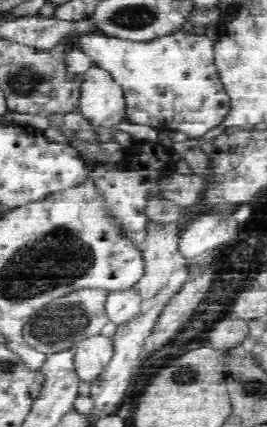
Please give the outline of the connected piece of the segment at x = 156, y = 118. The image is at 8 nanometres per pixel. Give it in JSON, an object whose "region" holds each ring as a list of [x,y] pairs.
{"region":[[[202,30],[194,34],[179,31],[146,43],[125,41],[104,33],[79,38],[79,47],[92,55],[99,68],[107,70],[123,89],[128,105],[126,121],[147,124],[159,132],[178,130],[184,132],[188,139],[202,138],[212,128],[222,125],[231,113],[232,101],[216,66],[215,44]]]}

